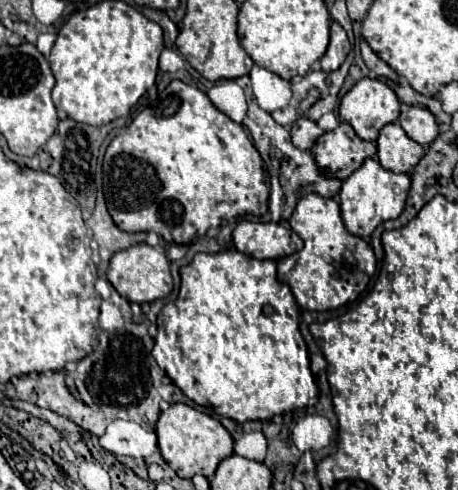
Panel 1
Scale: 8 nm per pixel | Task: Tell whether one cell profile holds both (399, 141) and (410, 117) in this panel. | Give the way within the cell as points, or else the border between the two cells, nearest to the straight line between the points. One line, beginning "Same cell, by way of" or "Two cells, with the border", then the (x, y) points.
Two cells, with the border (398, 121), (409, 138), (426, 147)

